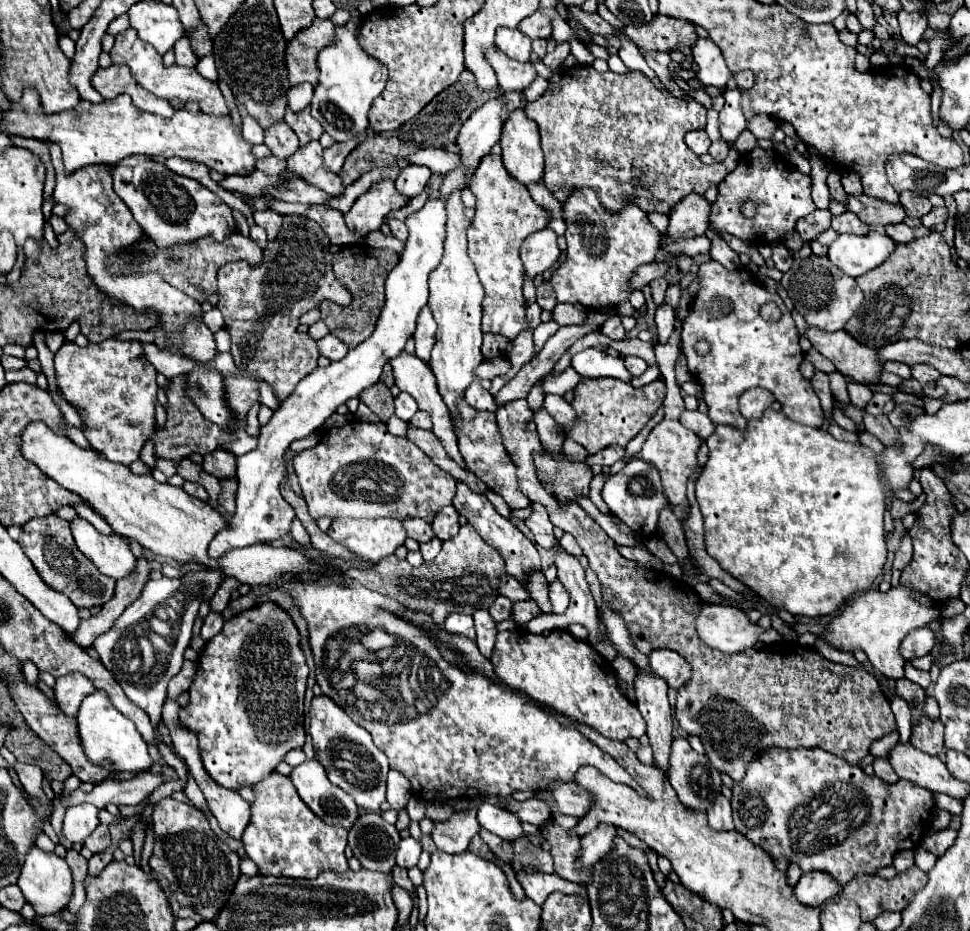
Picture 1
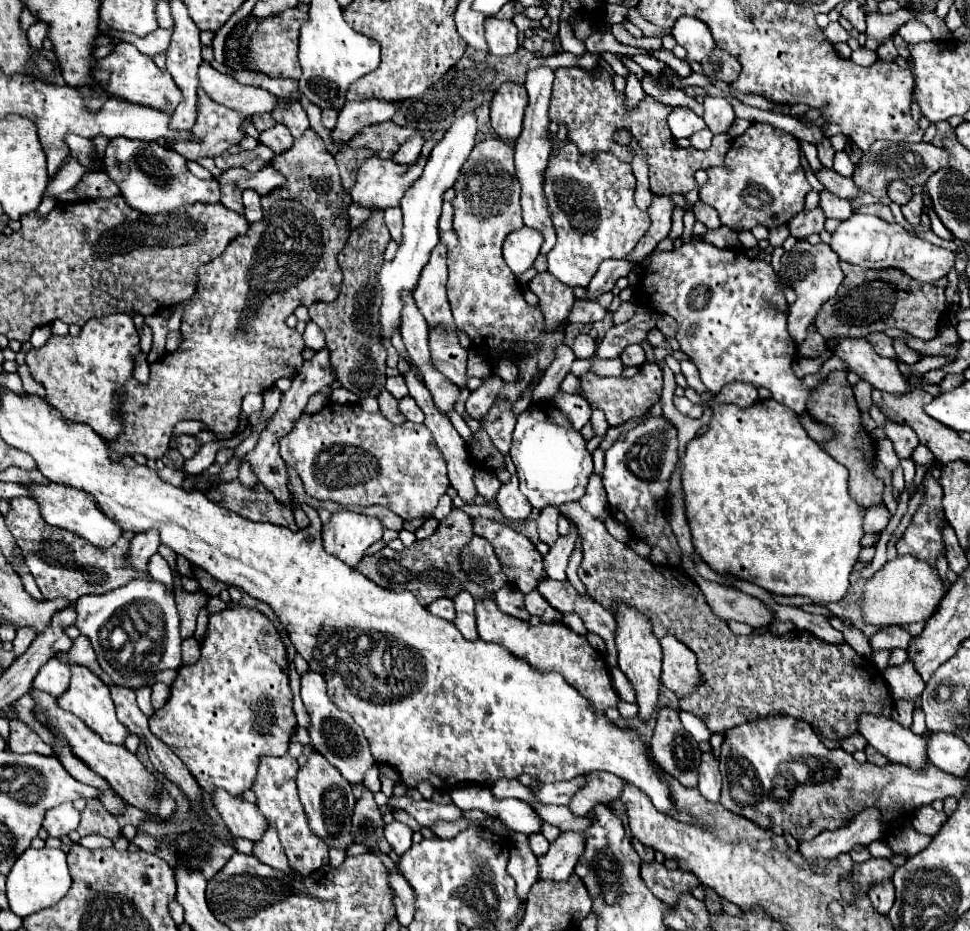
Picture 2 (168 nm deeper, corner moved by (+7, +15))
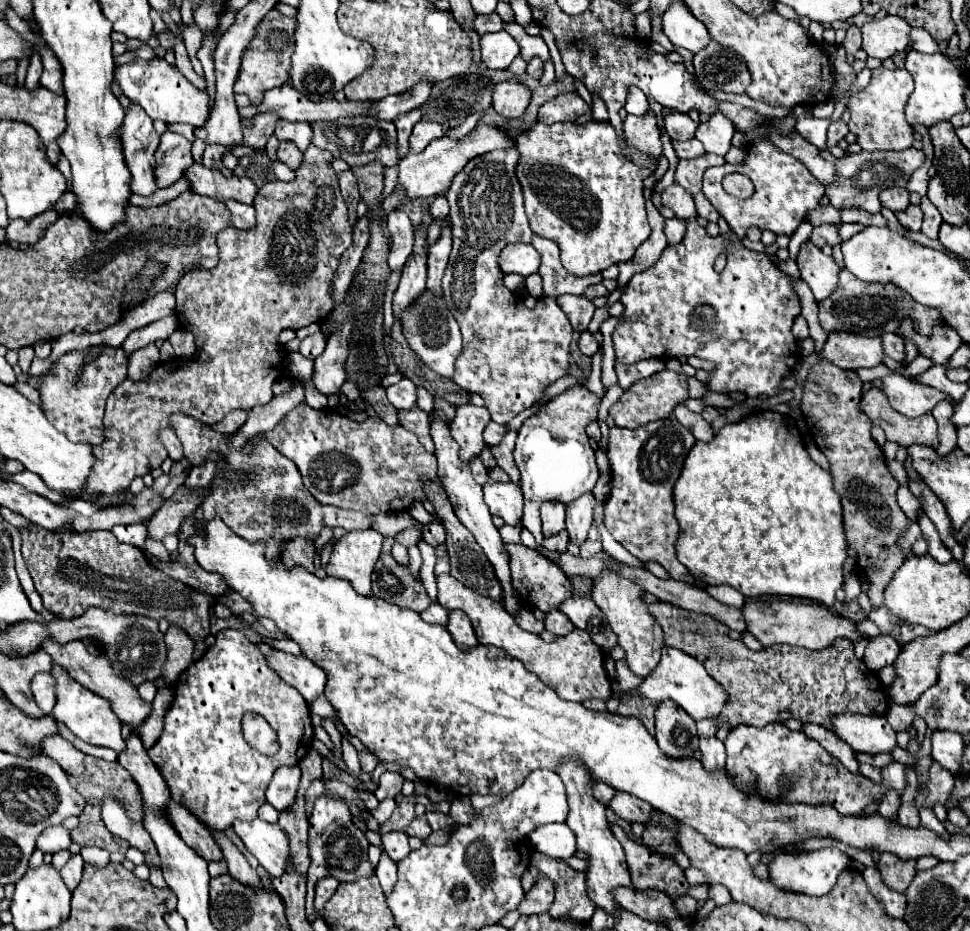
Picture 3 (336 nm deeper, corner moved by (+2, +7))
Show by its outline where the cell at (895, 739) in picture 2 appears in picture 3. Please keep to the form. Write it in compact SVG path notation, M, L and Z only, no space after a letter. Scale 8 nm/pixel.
M836 715L832 719L832 731L838 733L854 751L864 753L892 753L898 747L896 731L890 727L886 717L868 715Z

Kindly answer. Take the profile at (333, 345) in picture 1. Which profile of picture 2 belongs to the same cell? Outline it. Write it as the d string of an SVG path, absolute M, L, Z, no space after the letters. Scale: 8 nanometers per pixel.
M313 321L307 323L305 333L303 333L303 341L305 341L305 347L309 347L313 351L319 351L325 347L325 335Z

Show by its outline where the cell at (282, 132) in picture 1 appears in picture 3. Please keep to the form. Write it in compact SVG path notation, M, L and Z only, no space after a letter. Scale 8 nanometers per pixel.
M280 141L276 155L278 155L278 161L288 165L290 169L298 169L300 163L302 163L302 153L292 141Z

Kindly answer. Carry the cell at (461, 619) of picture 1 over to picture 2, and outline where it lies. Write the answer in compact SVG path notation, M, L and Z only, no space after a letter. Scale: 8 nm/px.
M439 599L439 601L433 601L431 605L427 605L427 611L437 615L437 617L443 617L447 621L453 621L455 619L455 607L453 607L453 601L451 599Z

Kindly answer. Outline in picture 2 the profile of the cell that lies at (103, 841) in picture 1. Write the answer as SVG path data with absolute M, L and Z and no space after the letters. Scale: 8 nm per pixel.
M91 799L91 801L87 801L87 807L81 811L81 823L77 827L77 833L81 837L103 835L103 837L115 841L117 837L121 837L121 827L119 827L117 819L111 817L97 799Z

